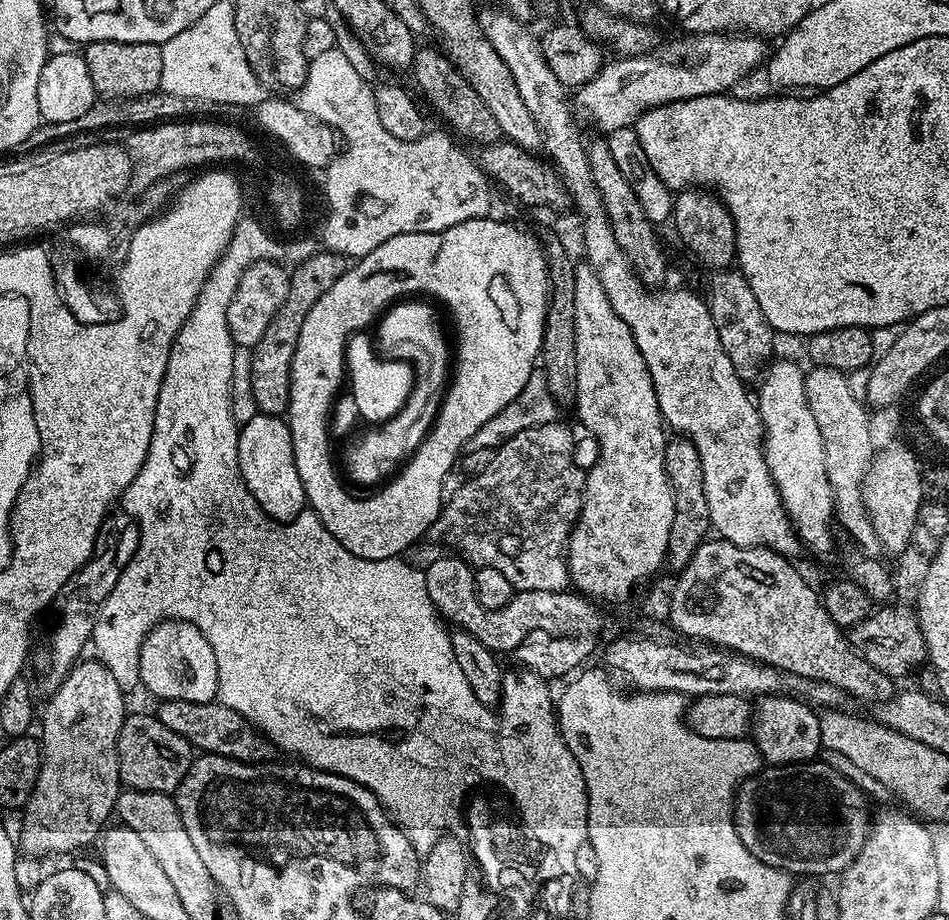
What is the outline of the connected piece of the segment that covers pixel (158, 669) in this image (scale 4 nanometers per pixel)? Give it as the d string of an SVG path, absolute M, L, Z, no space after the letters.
M163 620L149 630L140 651L140 683L160 700L213 703L217 699L218 662L202 630L185 620Z

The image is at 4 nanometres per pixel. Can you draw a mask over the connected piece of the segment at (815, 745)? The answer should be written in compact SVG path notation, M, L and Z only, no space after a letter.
M762 696L755 701L754 719L750 729L761 757L769 765L807 764L822 752L820 718L817 709L791 696Z

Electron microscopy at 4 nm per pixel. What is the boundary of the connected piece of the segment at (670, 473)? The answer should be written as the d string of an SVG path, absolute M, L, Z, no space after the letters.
M669 439L664 446L664 469L674 498L674 522L670 522L670 542L666 564L667 567L673 568L673 573L679 574L690 562L690 558L694 558L698 546L704 543L709 535L712 519L710 506L706 502L706 482L702 478L702 458L698 458L698 450L691 440L672 439Z

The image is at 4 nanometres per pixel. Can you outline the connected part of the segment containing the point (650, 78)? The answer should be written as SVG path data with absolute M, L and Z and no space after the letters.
M706 32L695 38L688 38L681 50L681 60L667 60L664 56L649 54L647 56L626 56L616 58L616 61L605 63L599 74L586 82L575 93L576 100L584 107L584 112L592 116L596 123L597 133L607 134L619 128L631 128L640 119L643 112L657 108L670 102L702 98L703 96L718 96L727 93L739 80L744 80L756 67L766 60L764 52L765 41L755 34L729 34L728 32Z

